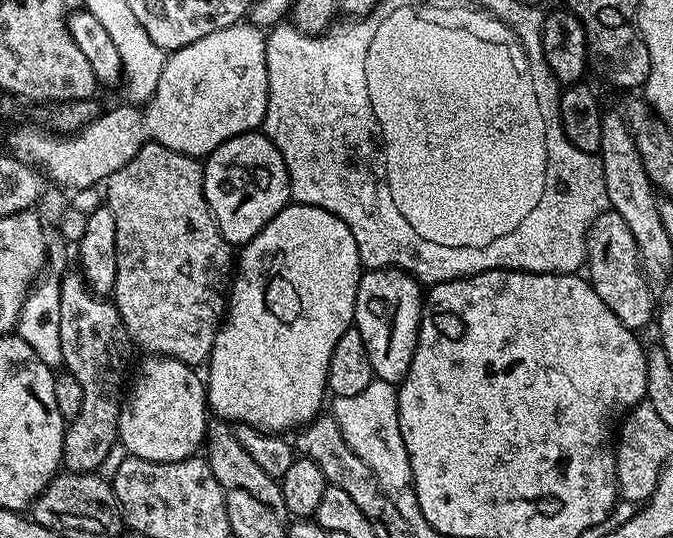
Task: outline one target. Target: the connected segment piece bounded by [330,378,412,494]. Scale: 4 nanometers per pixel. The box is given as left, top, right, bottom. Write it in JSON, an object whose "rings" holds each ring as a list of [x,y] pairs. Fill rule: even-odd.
{"rings":[[[374,378],[361,393],[337,396],[331,404],[330,414],[338,422],[346,444],[358,458],[372,468],[380,488],[389,494],[409,489],[412,482],[412,467],[409,455],[406,454],[405,442],[402,441],[397,387],[385,380]],[[384,411],[386,411],[385,421],[378,416],[379,412]]]}

